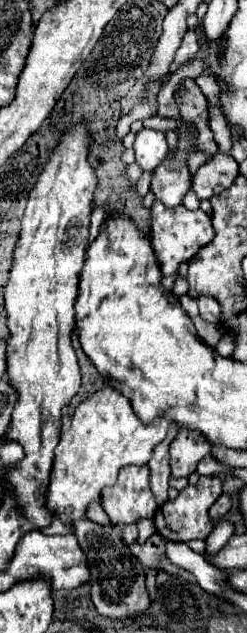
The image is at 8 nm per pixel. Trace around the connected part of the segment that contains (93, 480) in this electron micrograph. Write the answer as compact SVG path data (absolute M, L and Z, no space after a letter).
M105 383L95 395L77 405L71 427L61 433L61 441L55 447L47 507L65 523L83 519L87 505L101 501L101 489L117 481L121 467L149 463L153 449L165 439L167 427L167 419L155 419L151 425L141 423L131 411L129 399Z

